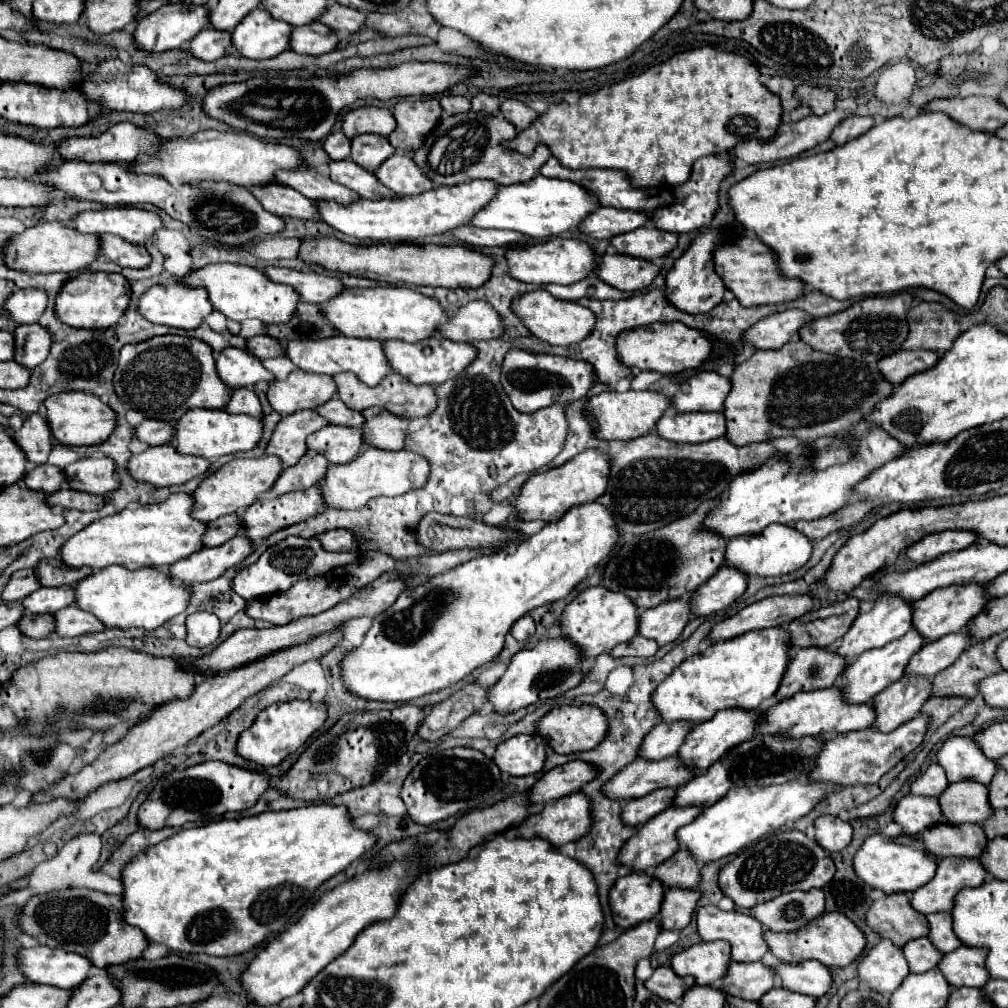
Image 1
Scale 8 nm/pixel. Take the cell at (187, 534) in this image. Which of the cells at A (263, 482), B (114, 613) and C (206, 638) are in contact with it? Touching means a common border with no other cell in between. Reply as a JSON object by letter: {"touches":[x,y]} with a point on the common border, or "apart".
{"A":{"touches":[191,511]},"B":{"touches":[131,568]},"C":"apart"}

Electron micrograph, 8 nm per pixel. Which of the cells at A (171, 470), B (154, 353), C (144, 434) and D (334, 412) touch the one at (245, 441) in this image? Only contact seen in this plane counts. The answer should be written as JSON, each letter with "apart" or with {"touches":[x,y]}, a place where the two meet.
{"A":{"touches":[188,453]},"B":{"touches":[198,407]},"C":{"touches":[173,432]},"D":"apart"}

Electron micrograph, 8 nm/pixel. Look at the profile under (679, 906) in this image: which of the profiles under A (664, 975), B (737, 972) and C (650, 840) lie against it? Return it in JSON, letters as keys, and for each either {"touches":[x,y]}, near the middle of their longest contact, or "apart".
{"A":"apart","B":"apart","C":"apart"}

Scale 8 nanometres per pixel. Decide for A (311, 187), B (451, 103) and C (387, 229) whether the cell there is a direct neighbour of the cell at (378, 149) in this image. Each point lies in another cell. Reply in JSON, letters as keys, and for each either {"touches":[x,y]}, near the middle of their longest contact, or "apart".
{"A":"apart","B":"apart","C":"apart"}

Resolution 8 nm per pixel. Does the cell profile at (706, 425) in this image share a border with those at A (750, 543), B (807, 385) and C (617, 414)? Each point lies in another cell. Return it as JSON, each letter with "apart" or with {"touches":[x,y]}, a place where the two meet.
{"A":"apart","B":{"touches":[725,423]},"C":{"touches":[660,417]}}

